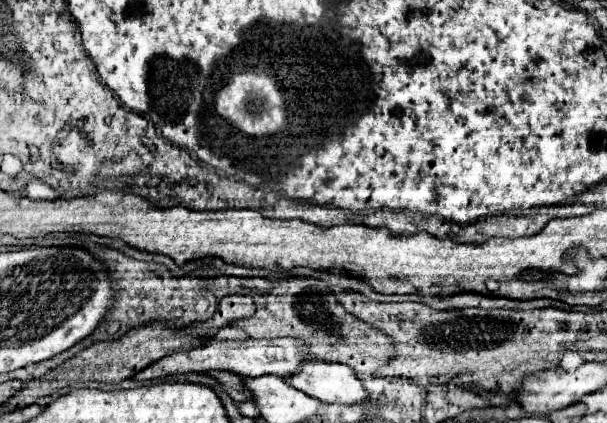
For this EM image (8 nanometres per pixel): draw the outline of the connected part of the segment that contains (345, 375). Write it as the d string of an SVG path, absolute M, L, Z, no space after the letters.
M318 360L304 362L304 366L292 374L292 378L286 378L286 382L292 382L292 386L316 400L330 404L360 404L368 400L368 394L356 378L354 370L344 364Z

